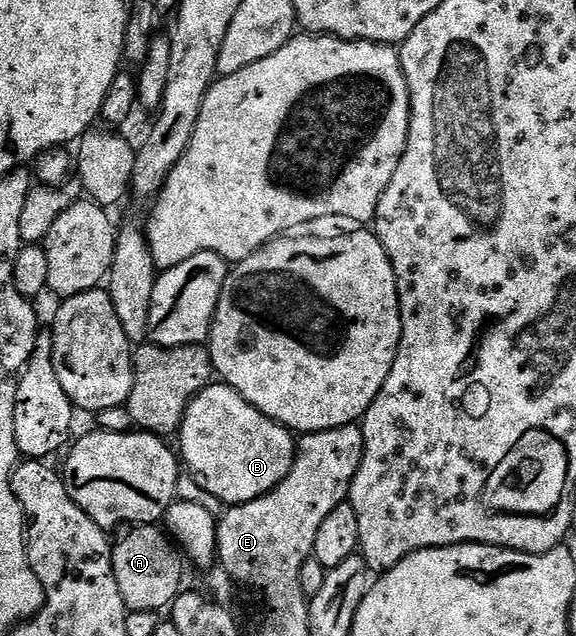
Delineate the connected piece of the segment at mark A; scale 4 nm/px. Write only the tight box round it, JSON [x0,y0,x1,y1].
[112,526,184,612]

